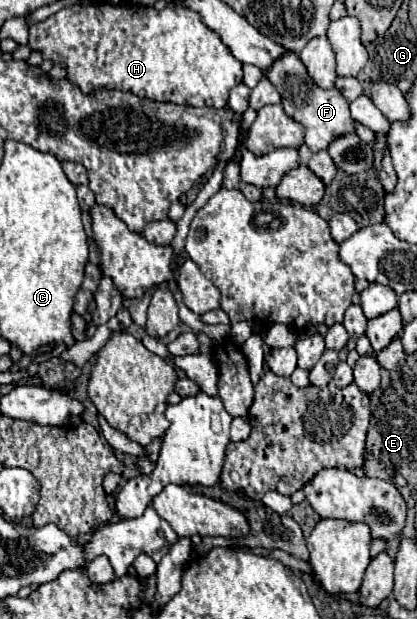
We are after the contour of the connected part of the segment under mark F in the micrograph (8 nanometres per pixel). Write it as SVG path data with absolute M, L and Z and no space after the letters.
M294 52L278 58L274 62L274 68L270 68L270 72L266 72L266 76L276 86L276 90L280 92L284 112L288 116L292 116L294 120L298 120L306 128L306 144L312 152L328 150L328 146L336 138L356 132L356 124L350 116L348 100L336 88L332 88L332 90L318 88Z

